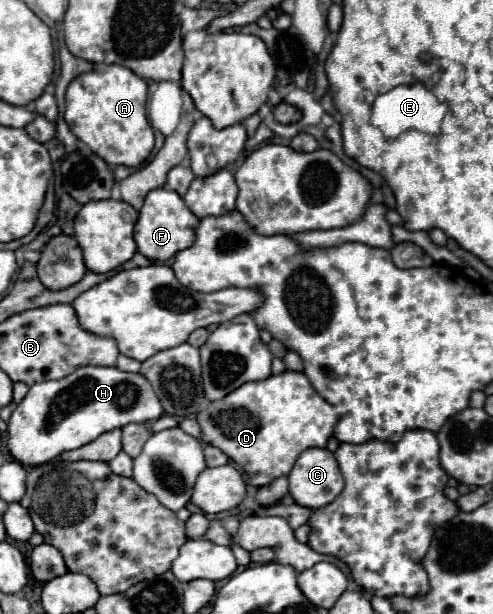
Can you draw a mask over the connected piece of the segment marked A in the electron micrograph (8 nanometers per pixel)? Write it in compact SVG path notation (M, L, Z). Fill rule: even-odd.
M108 65L104 71L94 69L70 83L64 119L70 131L110 167L124 165L136 169L154 149L154 133L146 117L146 93L146 81L122 65Z

